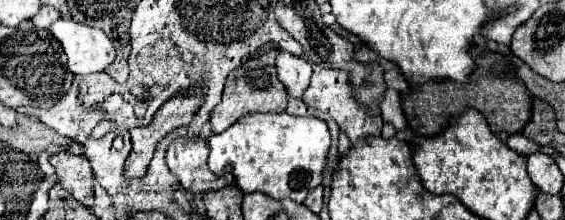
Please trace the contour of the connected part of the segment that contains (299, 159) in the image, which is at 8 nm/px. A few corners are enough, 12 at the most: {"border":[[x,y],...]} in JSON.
{"border":[[253,113],[209,139],[209,169],[243,193],[303,203],[329,129]]}

